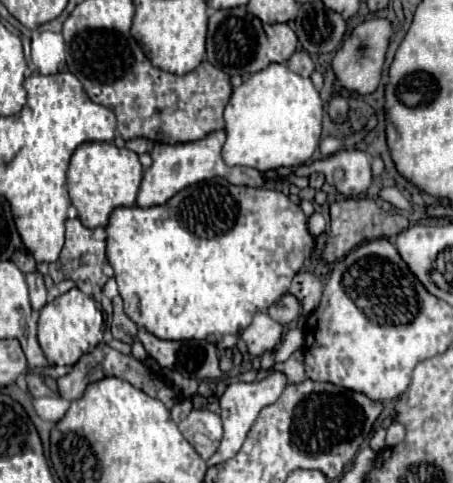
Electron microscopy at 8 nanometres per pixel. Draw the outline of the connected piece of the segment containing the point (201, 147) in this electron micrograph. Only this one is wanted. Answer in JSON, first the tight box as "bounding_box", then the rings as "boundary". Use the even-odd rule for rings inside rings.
{"bounding_box":[137,131,263,207],"boundary":[[[213,131],[207,137],[191,143],[179,143],[179,145],[163,145],[157,143],[151,151],[153,165],[143,173],[143,181],[137,193],[137,205],[139,207],[153,207],[163,205],[167,199],[171,199],[175,193],[179,193],[183,187],[189,187],[191,183],[211,179],[211,177],[223,177],[229,183],[235,185],[249,185],[249,187],[263,187],[261,173],[251,167],[229,167],[221,159],[221,147],[225,143],[225,131]]]}

